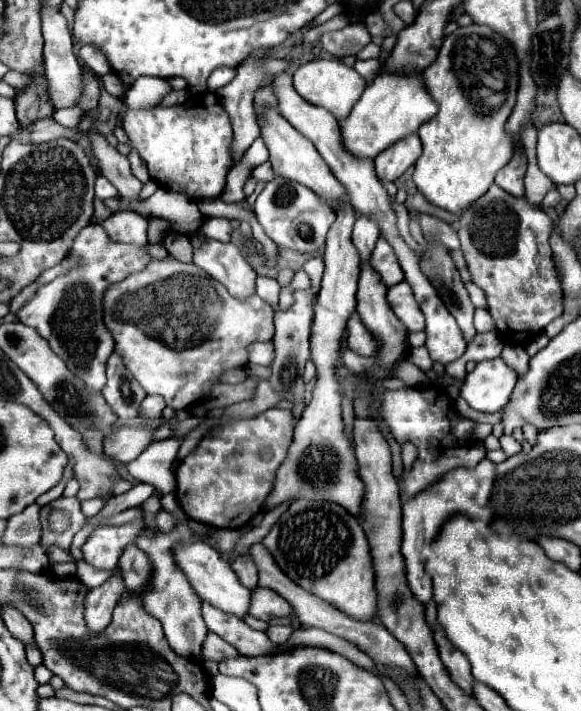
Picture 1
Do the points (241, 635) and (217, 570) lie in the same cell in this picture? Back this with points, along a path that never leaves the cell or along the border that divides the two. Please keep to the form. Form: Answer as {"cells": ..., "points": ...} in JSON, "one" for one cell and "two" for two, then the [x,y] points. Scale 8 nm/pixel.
{"cells":"two","points":[[203,602],[207,601],[212,607],[216,607],[216,609],[224,613],[235,615],[244,620]]}

